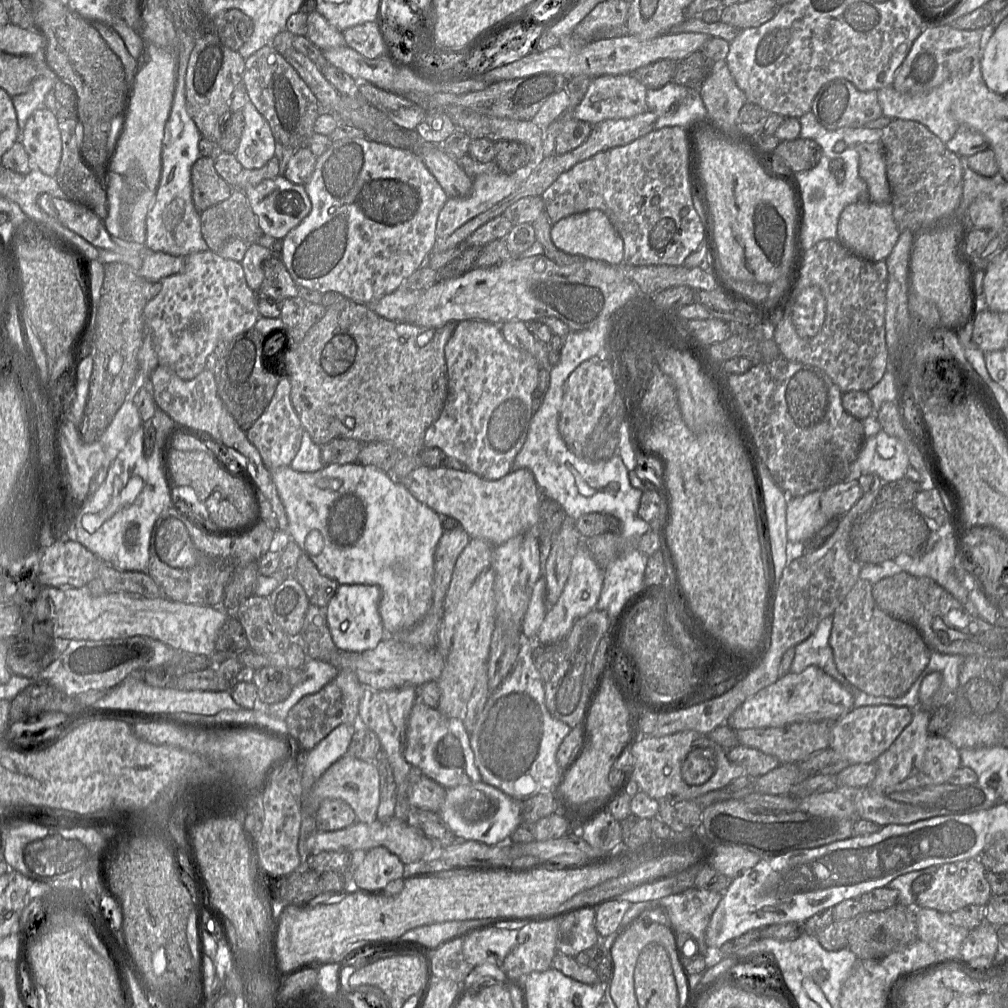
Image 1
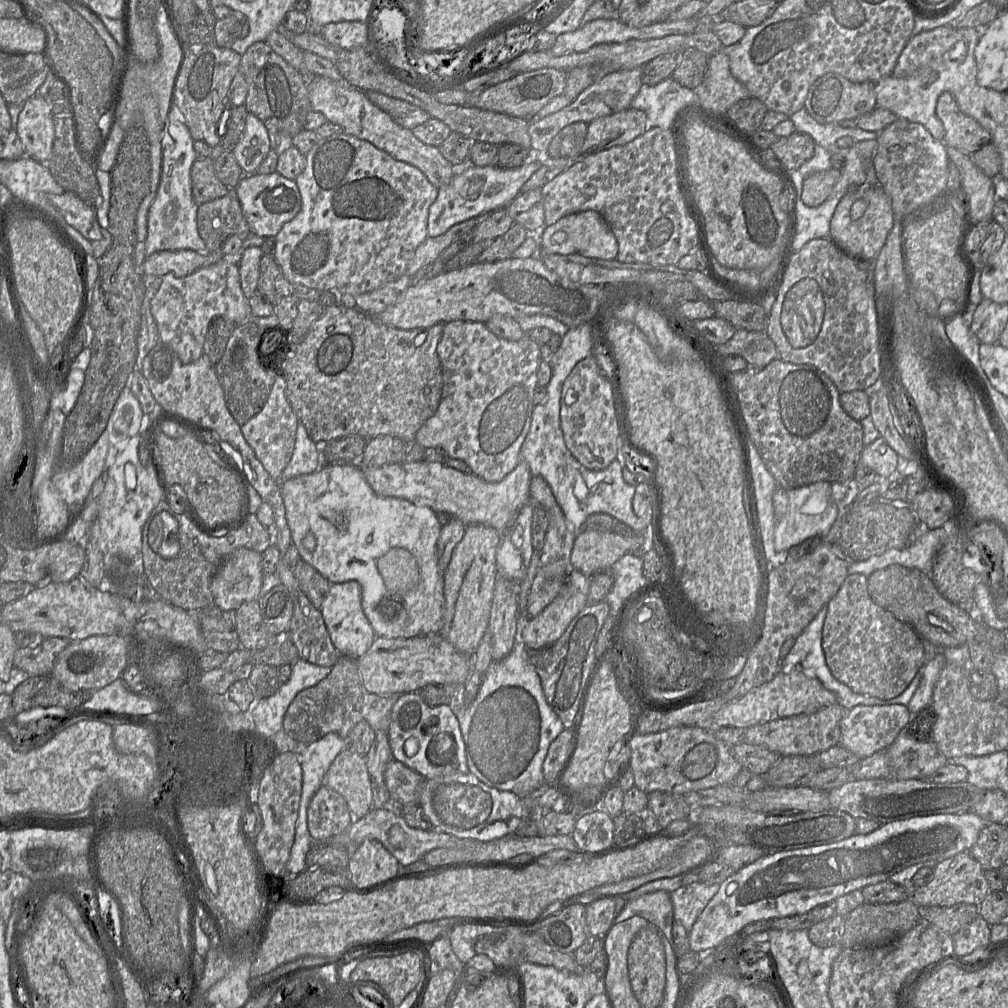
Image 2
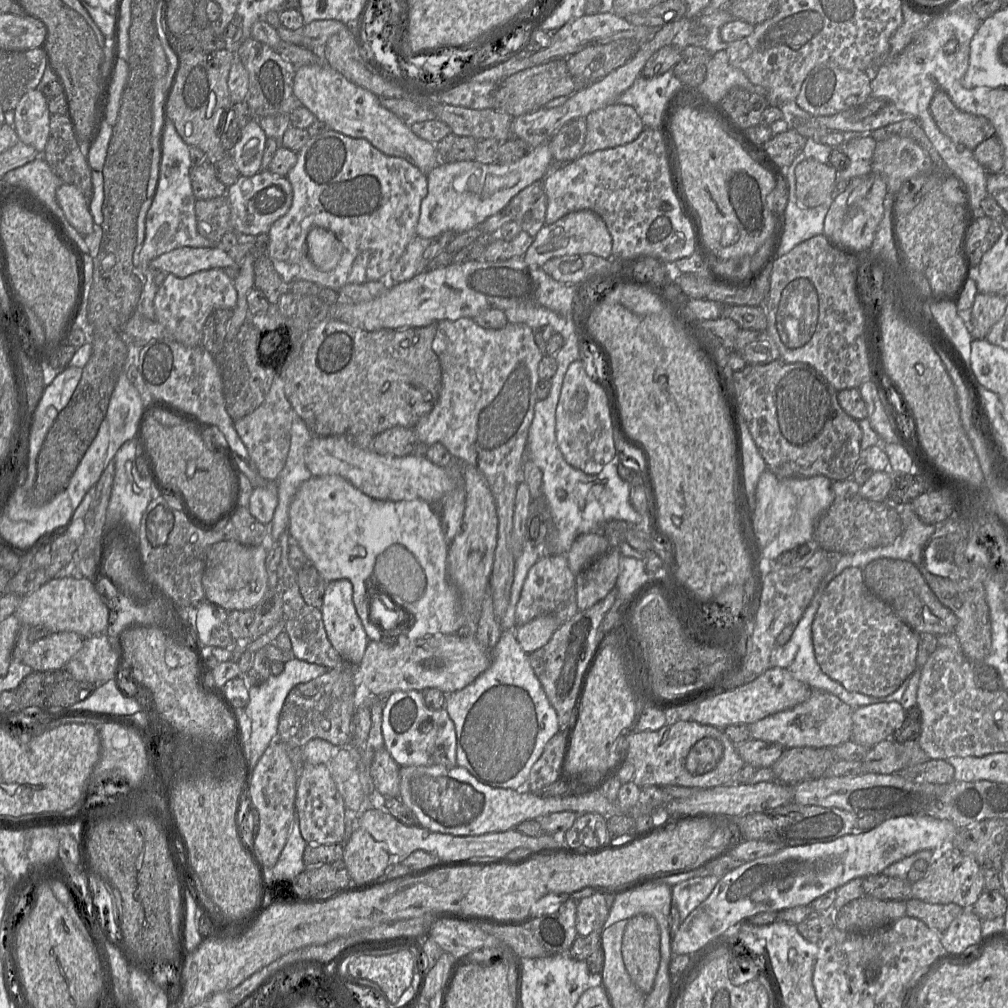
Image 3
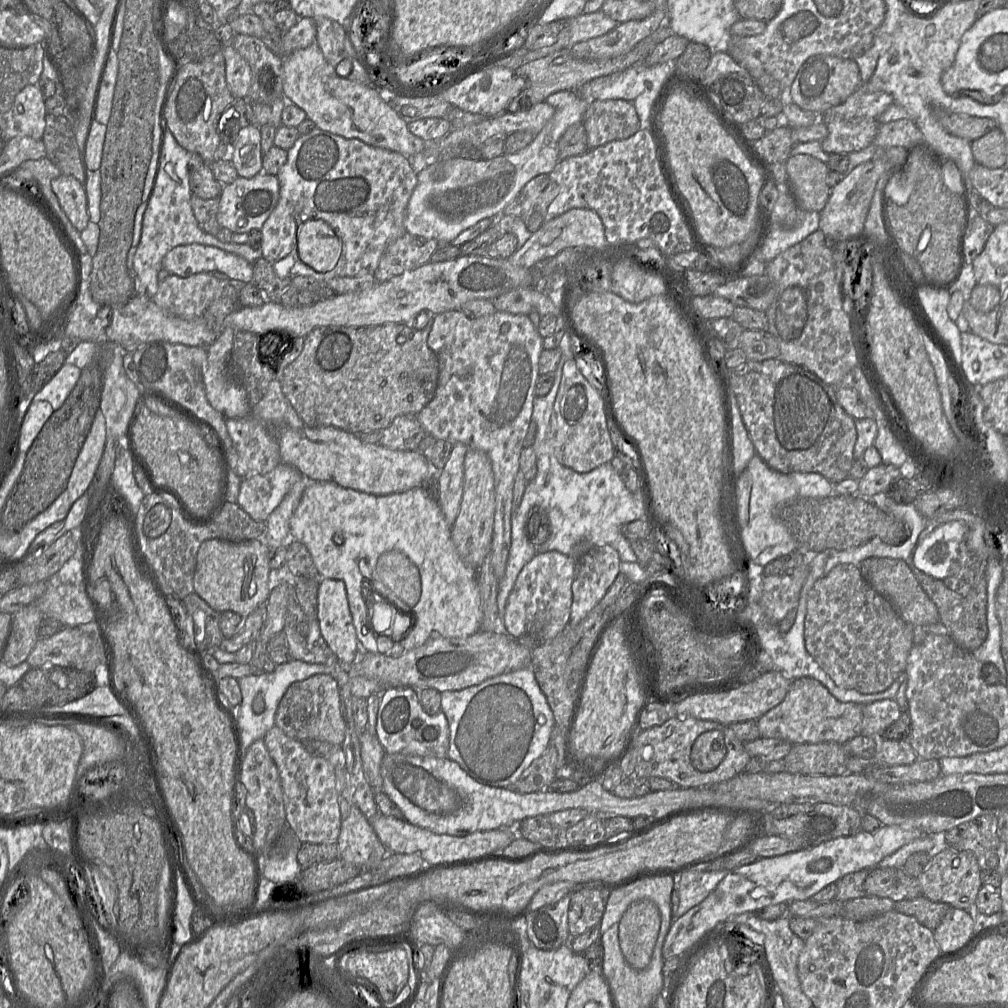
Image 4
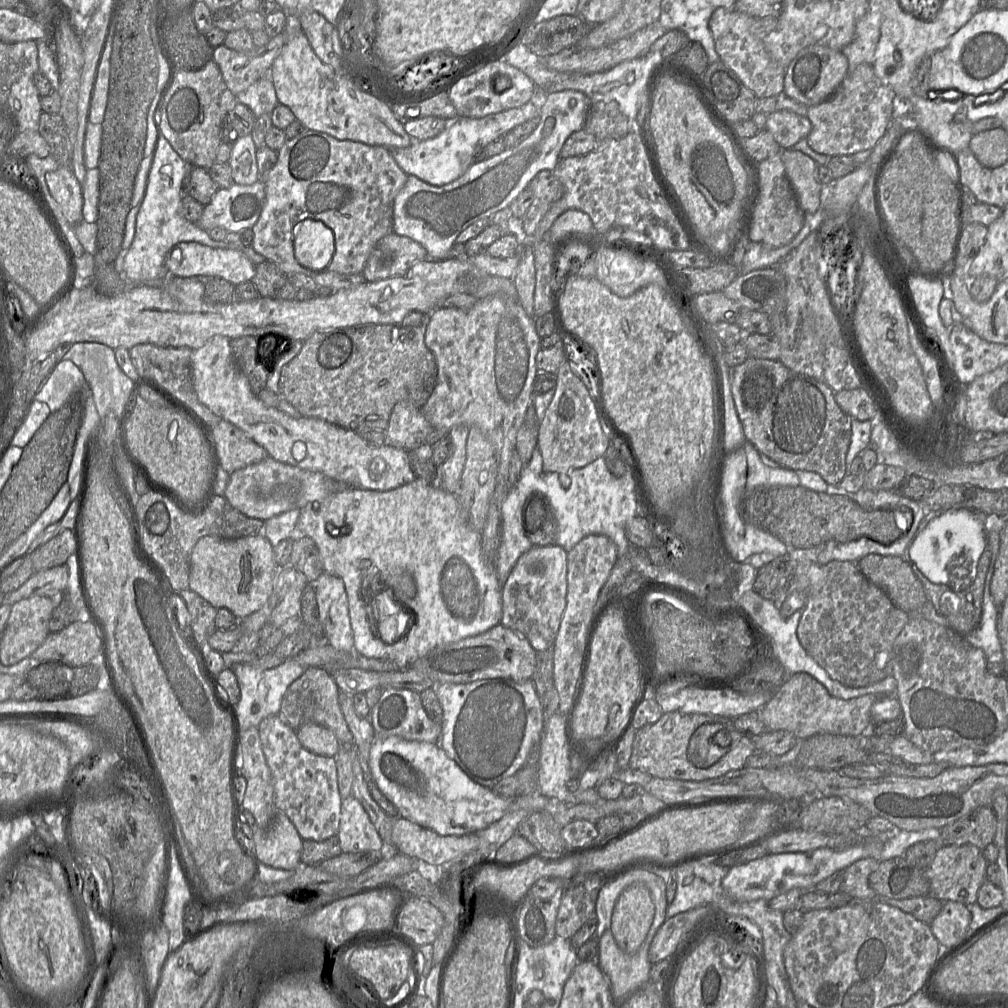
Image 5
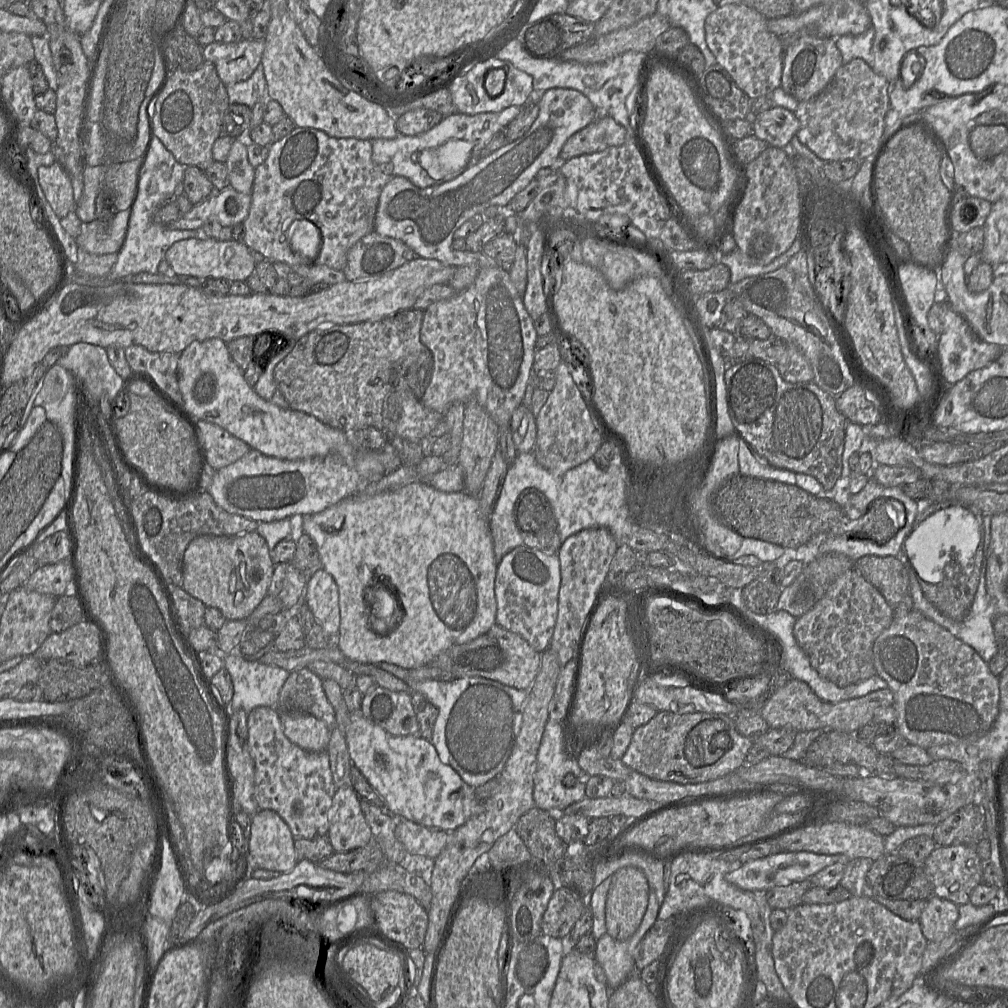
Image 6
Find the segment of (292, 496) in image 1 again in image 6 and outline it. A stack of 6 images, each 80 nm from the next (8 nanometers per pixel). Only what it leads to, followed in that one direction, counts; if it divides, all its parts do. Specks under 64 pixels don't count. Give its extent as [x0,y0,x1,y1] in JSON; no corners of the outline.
[297,481,497,669]

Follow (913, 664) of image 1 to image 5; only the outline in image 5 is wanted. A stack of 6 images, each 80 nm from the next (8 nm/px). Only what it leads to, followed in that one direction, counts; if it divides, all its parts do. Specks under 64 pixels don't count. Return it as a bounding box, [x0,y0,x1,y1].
[788,560,910,688]

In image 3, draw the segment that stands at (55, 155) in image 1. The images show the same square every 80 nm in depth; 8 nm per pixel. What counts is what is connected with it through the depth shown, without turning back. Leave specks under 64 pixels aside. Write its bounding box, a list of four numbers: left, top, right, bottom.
[14,89,50,154]

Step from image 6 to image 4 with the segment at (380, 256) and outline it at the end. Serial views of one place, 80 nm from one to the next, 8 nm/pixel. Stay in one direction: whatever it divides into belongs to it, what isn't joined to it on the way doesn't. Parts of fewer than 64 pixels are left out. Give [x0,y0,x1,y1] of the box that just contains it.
[373,233,439,282]

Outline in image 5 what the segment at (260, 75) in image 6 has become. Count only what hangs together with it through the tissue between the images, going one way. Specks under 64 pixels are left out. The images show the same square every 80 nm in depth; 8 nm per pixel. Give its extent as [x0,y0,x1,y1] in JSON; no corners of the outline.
[236,68,279,118]

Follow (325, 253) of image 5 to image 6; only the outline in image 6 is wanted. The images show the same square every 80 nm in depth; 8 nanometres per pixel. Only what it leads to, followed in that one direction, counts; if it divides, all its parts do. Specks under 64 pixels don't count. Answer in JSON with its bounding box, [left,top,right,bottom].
[288,220,322,259]

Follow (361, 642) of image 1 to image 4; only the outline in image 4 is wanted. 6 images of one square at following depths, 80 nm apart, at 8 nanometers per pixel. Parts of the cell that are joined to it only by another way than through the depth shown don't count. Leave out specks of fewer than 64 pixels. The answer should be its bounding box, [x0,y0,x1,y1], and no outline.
[317,579,361,663]

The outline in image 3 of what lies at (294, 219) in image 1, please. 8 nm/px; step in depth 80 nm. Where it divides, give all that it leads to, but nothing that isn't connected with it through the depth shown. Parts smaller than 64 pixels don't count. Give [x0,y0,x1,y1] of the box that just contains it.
[226,170,293,236]

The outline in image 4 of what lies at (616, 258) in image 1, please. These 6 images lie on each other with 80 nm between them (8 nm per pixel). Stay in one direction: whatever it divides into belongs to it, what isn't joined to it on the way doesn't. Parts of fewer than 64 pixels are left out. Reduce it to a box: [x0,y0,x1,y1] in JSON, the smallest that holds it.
[507,208,611,268]

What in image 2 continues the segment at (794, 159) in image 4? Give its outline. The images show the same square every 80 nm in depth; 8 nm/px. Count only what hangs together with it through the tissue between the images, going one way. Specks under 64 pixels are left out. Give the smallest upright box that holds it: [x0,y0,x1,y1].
[801,168,840,207]

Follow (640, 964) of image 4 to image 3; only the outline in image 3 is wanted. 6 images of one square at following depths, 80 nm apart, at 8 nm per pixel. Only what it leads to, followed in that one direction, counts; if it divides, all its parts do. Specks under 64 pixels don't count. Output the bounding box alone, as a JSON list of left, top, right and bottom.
[622,914,660,995]

